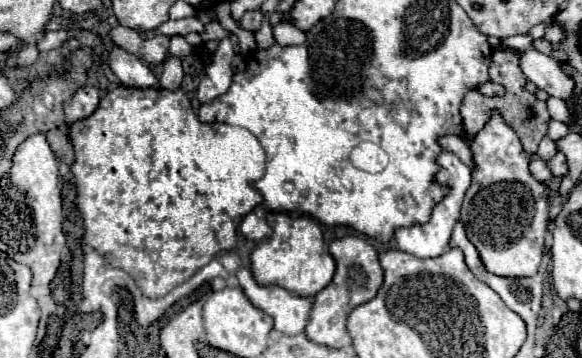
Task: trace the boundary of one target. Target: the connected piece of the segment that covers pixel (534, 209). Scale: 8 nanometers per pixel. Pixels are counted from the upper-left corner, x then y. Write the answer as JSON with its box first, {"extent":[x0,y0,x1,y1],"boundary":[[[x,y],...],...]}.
{"extent":[460,110,548,278],"boundary":[[[496,110],[490,114],[484,128],[470,142],[470,150],[472,150],[472,162],[474,162],[472,184],[466,192],[466,198],[460,210],[460,222],[466,228],[468,240],[478,248],[478,256],[488,272],[496,276],[508,276],[508,278],[534,276],[542,260],[542,246],[548,230],[546,186],[532,178],[526,164],[526,152],[520,144],[518,134],[506,124],[506,120]]]}

